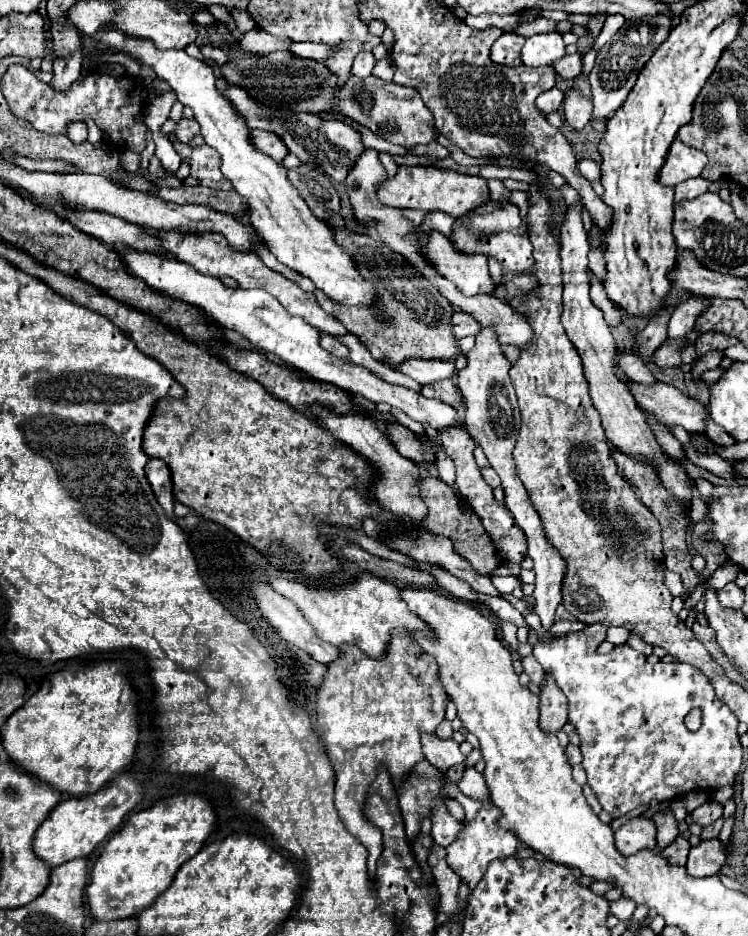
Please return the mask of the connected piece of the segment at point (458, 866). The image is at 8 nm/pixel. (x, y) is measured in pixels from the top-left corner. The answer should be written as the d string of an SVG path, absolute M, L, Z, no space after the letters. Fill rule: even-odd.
M481 802L481 808L475 814L475 818L471 822L463 822L463 830L459 832L459 838L455 838L455 842L451 846L447 846L447 864L453 868L453 872L457 872L461 876L463 882L467 882L471 888L475 888L475 884L485 874L487 866L493 860L513 856L517 852L517 844L519 844L519 840L515 838L515 834L511 834L509 830L499 826L493 804Z

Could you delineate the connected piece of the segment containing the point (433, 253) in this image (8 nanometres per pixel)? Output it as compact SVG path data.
M439 232L431 234L429 244L425 248L425 256L435 266L435 270L441 276L445 276L447 280L451 280L465 296L493 295L499 286L491 280L491 276L487 272L485 256L459 254L453 248L453 242Z

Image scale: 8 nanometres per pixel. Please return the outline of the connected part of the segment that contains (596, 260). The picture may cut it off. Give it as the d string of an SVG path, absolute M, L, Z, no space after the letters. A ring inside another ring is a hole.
M590 249L588 254L588 260L589 260L589 269L595 274L600 280L603 279L603 277L606 274L606 268L605 268L605 260L604 260L604 254L602 253L602 250L599 249Z

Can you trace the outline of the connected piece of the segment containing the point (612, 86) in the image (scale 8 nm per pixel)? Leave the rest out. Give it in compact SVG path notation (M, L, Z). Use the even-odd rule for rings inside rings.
M645 16L641 20L627 20L617 34L601 48L597 50L593 72L589 74L591 90L593 90L593 118L609 118L615 114L615 110L625 102L627 94L635 86L635 80L647 60L653 56L655 48L659 48L661 42L667 40L671 30L671 18L667 16Z

